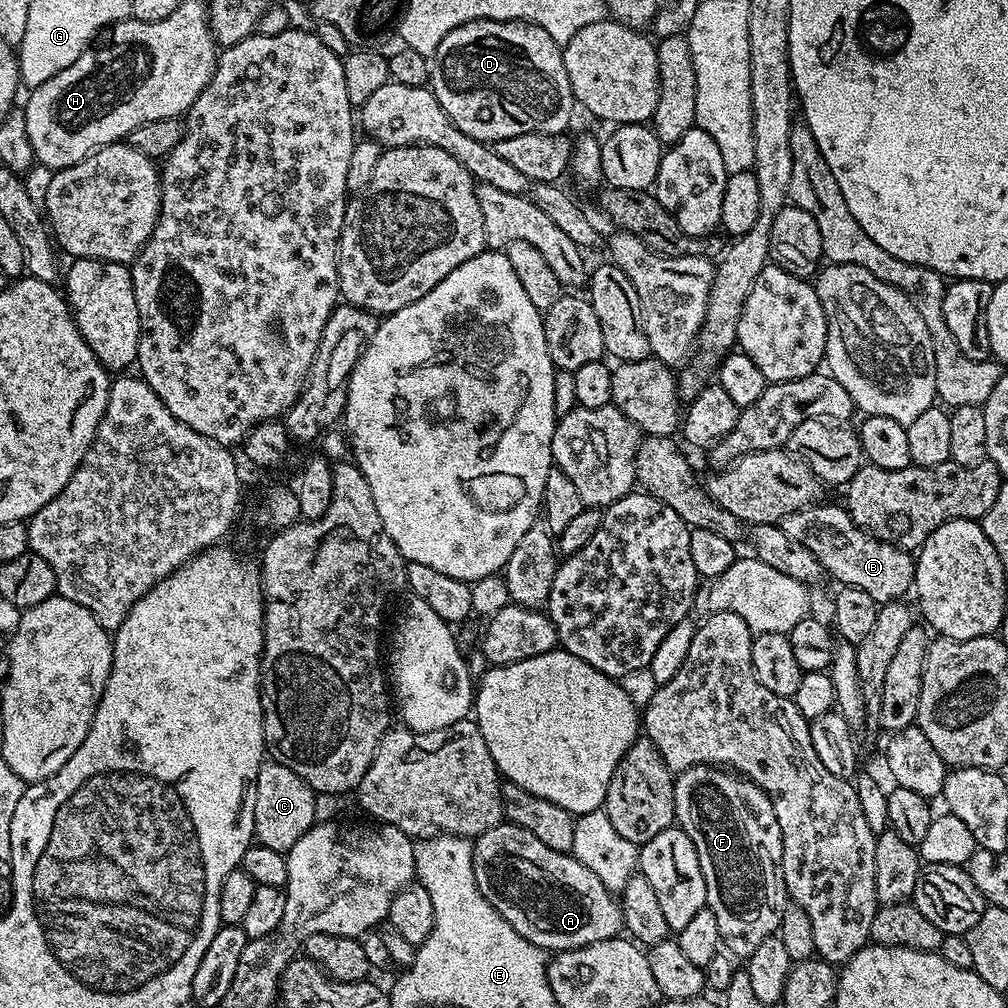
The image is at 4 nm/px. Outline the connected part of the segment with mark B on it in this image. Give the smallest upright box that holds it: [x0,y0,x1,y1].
[779,502,916,606]

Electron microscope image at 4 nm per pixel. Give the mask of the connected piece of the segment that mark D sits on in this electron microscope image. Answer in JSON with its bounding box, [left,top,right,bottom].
[430,20,574,142]

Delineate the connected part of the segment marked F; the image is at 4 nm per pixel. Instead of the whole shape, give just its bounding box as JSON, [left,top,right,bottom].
[674,764,790,957]

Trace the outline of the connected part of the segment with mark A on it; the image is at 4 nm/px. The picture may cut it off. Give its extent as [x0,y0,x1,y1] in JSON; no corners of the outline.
[472,822,624,953]

